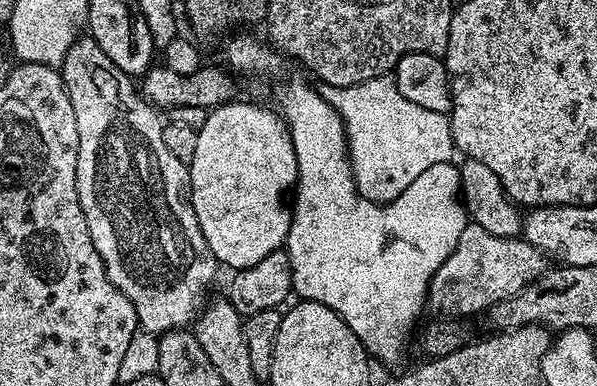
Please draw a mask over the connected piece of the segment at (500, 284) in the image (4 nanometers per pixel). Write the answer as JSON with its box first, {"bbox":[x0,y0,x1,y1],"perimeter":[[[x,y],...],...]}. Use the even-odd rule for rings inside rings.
{"bbox":[428,222,547,319],"perimeter":[[[466,222],[451,257],[439,265],[433,280],[429,282],[428,310],[433,310],[434,316],[450,319],[477,315],[480,311],[481,314],[488,312],[499,301],[518,295],[528,283],[542,274],[547,267],[544,261],[542,252],[525,238],[495,237],[495,233],[487,233],[483,225]]]}

